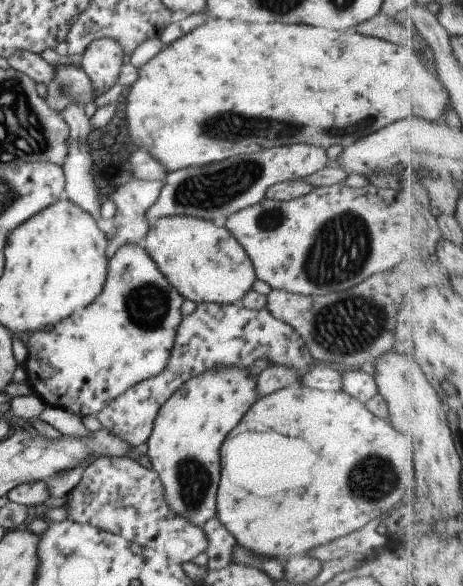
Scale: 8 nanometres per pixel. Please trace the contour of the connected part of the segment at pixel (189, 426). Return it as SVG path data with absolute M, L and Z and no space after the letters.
M228 365L221 367L212 367L211 369L202 371L199 375L194 375L189 378L178 390L175 390L170 398L166 399L166 402L162 403L158 414L153 422L153 429L151 430L150 436L146 442L147 454L149 456L152 470L158 473L161 478L163 485L165 486L165 497L167 503L171 509L174 509L178 514L181 514L184 518L187 518L190 522L197 524L202 527L203 524L212 516L217 514L217 488L219 487L219 480L221 477L221 446L222 443L227 439L229 432L243 419L243 416L250 409L250 406L258 400L257 391L257 376L250 374L249 368L231 366Z

